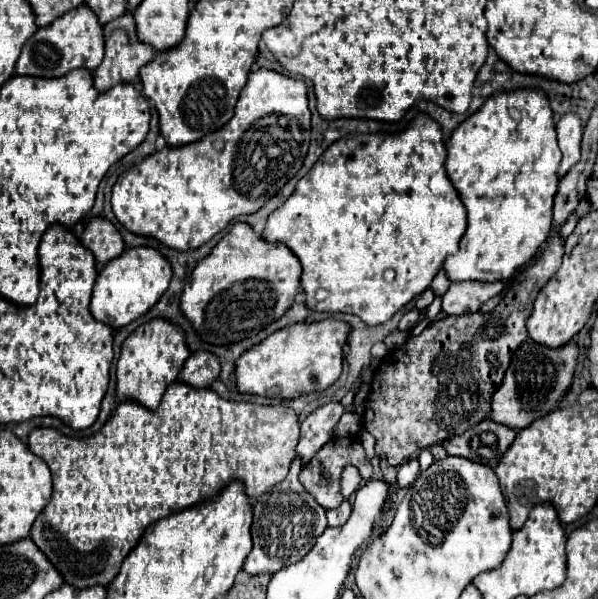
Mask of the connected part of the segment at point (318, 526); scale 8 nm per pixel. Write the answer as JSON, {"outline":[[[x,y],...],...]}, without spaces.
{"outline":[[[298,459],[292,461],[290,473],[282,483],[276,483],[270,491],[266,491],[258,503],[252,505],[252,553],[246,557],[242,571],[248,575],[260,575],[260,573],[276,573],[282,567],[288,567],[292,563],[298,563],[316,543],[316,539],[326,529],[326,509],[314,499],[308,497],[304,487],[298,481],[300,473]]]}

